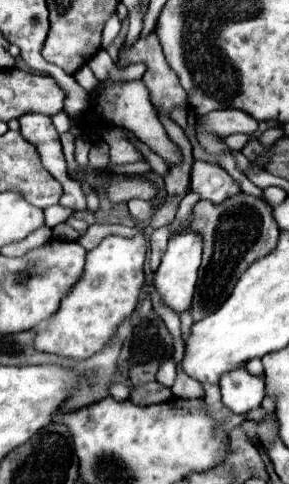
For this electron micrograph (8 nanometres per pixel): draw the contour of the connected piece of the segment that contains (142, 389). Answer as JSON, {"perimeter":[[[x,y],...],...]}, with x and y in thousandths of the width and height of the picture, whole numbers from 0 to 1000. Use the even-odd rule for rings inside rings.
{"perimeter":[[[516,789],[516,793],[488,793],[467,798],[453,826],[467,826],[467,835],[481,839],[516,839],[516,835],[550,835],[599,822],[592,802],[550,793],[550,789]]]}

